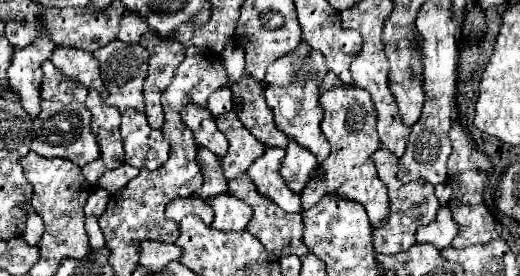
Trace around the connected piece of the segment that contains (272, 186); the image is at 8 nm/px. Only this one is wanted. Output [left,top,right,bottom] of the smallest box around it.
[247,148,301,212]

